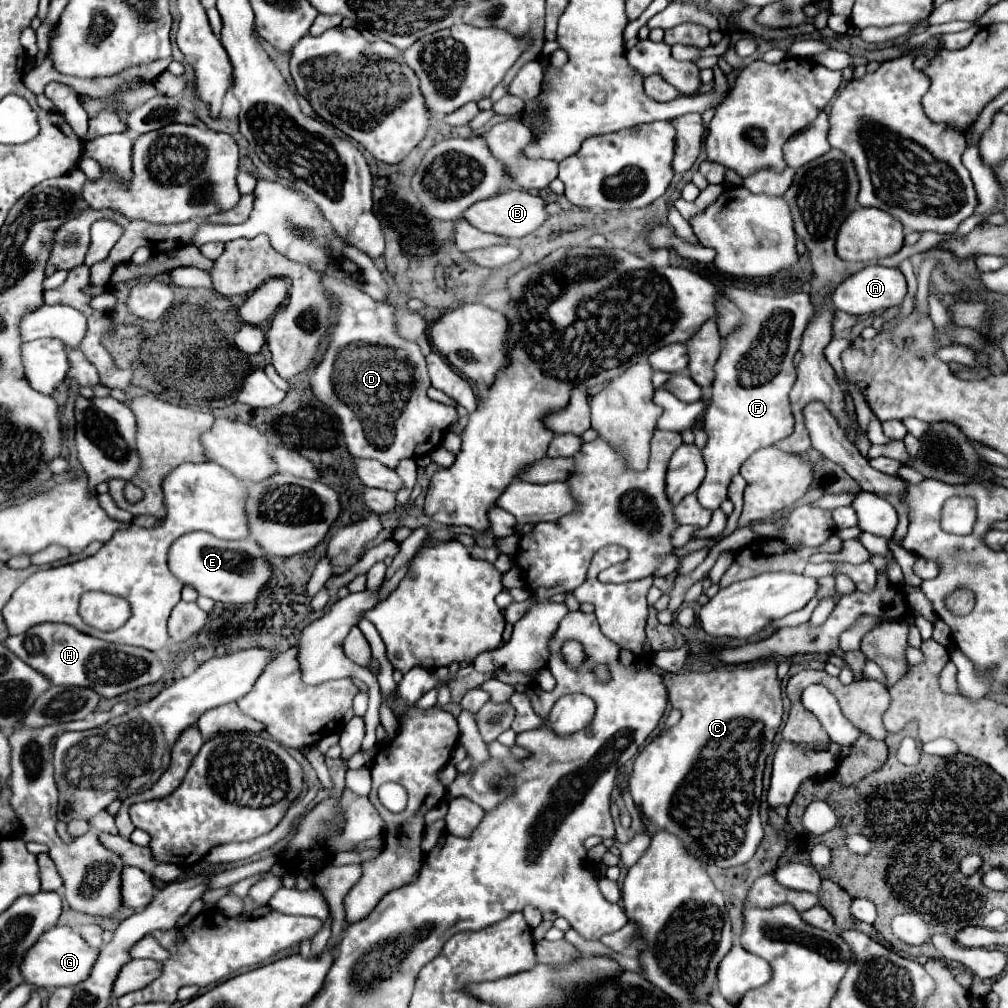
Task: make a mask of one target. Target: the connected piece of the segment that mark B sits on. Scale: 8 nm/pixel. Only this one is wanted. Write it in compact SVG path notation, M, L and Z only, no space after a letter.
M516 189L516 191L506 191L506 193L500 193L500 195L494 195L490 199L480 201L480 203L474 203L466 211L464 219L480 231L518 239L518 237L524 237L524 235L536 231L548 219L548 211L546 211L546 201L542 197Z

